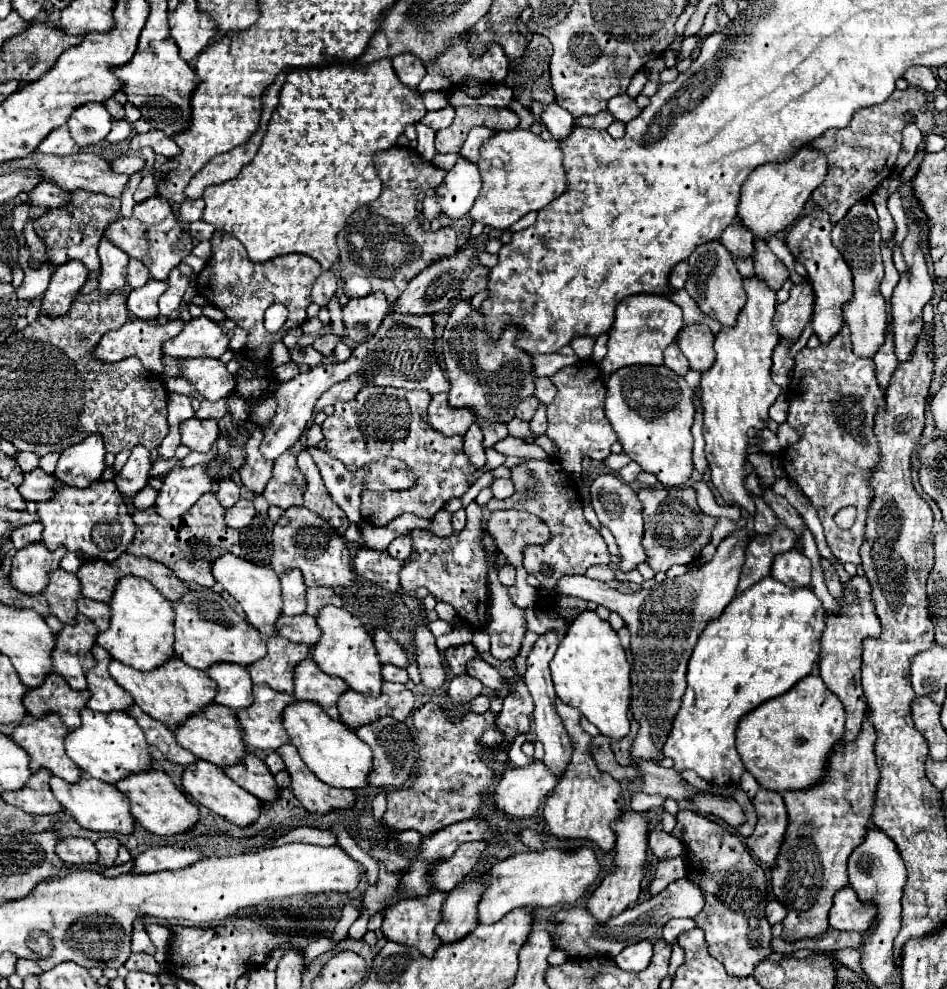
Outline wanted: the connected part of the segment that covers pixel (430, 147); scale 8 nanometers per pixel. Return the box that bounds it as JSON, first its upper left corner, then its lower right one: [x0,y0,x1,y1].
[416,122,436,162]

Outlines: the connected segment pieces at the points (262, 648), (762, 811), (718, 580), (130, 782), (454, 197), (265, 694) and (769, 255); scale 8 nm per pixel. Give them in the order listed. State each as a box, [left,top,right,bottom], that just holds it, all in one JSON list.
[[174,588,266,670],[744,788,788,866],[556,528,748,758],[116,768,198,836],[424,156,482,220],[238,684,294,750],[754,238,790,290]]

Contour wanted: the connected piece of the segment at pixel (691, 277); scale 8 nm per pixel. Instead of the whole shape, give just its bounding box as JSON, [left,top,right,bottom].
[684,240,746,326]

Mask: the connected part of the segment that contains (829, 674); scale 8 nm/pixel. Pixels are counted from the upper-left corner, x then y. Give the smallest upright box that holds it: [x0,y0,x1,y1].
[818,574,882,742]

